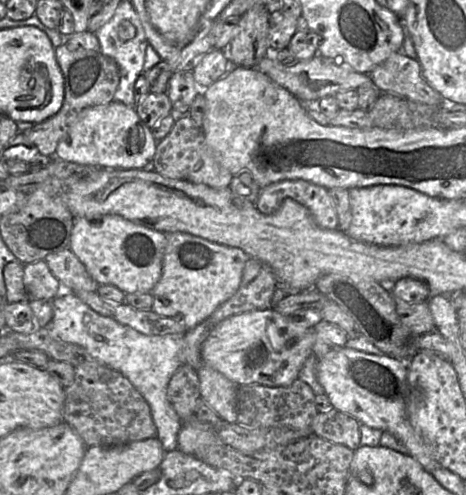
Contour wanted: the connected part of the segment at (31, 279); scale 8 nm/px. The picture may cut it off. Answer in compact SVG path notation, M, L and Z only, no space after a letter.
M45 260L24 265L24 285L29 299L39 300L52 300L63 288Z

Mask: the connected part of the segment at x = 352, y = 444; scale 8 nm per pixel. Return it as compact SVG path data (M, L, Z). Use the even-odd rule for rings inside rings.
M333 407L317 413L311 425L311 433L352 450L361 445L360 422Z

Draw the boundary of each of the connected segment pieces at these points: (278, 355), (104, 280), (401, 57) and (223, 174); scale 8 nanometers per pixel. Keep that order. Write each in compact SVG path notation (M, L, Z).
M274 308L256 309L235 314L215 325L201 345L202 361L223 374L237 386L261 384L269 387L285 387L298 379L300 369L313 354L316 341L324 341L332 347L344 347L349 340L346 332L338 325L321 321L313 328L296 325L289 316L282 315Z
M117 214L95 220L74 218L70 249L98 284L114 285L126 293L151 292L162 275L167 236Z
M402 51L391 54L384 62L376 66L369 74L374 86L381 93L395 96L431 106L444 105L441 95L432 88L423 76L423 70L417 59L407 57Z
M188 115L178 118L169 134L157 142L151 169L164 177L205 184L211 188L229 187L233 175L221 163L221 158L207 144L202 128Z

